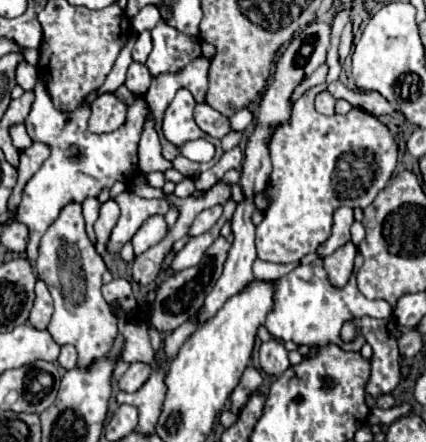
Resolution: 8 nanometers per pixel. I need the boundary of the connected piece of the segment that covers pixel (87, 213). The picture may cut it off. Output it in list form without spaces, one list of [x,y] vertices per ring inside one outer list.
[[[86,198],[86,202],[82,204],[82,214],[84,214],[84,220],[86,220],[86,232],[88,232],[88,238],[92,242],[96,242],[96,236],[94,236],[94,222],[98,218],[98,208],[100,208],[100,202],[96,198]]]

